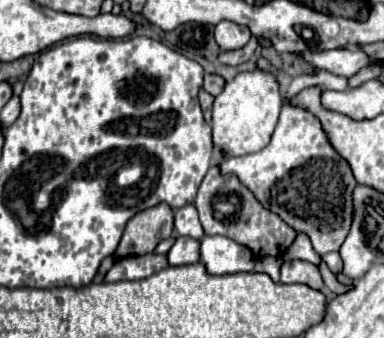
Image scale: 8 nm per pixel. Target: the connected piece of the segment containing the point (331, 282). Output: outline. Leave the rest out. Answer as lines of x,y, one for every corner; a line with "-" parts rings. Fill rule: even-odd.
321,261
318,268
321,270
321,276
323,276
325,286
327,286
331,292
341,294
341,292
347,292
347,290
351,288
351,286
343,286
343,284
339,284
339,282
337,282
337,278
335,278
335,274
333,274
333,272
329,272
329,268
323,264
323,261

